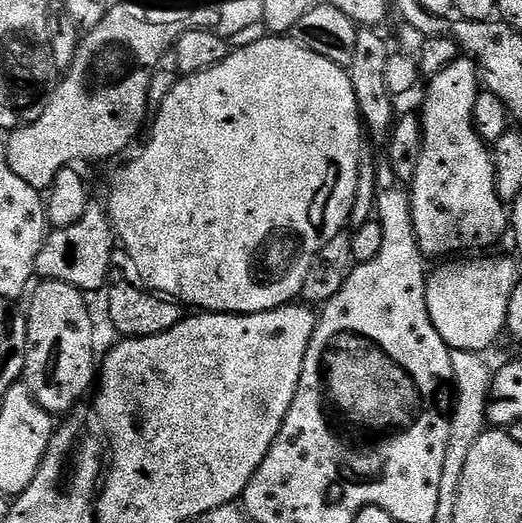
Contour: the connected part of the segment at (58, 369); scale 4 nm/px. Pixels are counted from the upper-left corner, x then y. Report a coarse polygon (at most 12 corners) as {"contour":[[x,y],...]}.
{"contour":[[44,280],[26,305],[22,382],[45,412],[97,381],[81,291]]}

